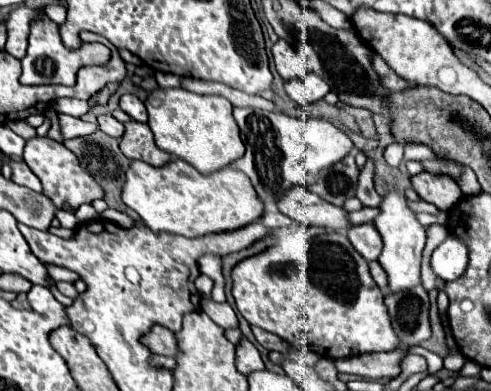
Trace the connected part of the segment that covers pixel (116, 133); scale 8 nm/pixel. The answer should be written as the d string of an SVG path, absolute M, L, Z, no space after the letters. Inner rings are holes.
M109 113L99 115L99 117L97 117L97 123L99 123L101 131L105 131L105 133L107 133L107 135L111 135L111 137L121 137L121 135L125 133L123 123L121 123L121 121L117 121L117 119L115 119L113 115L109 115Z

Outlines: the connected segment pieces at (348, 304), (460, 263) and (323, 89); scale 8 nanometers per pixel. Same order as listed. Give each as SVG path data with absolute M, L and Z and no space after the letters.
M325 231L317 237L311 237L309 245L311 249L305 271L293 267L293 263L277 259L273 247L267 247L265 251L239 261L231 271L233 297L239 313L249 321L249 325L267 329L269 333L279 335L283 341L297 349L309 349L329 359L351 357L371 351L393 351L397 347L397 339L391 327L387 307L383 303L383 293L373 281L363 255L357 253L351 241L337 231Z
M449 235L431 255L431 269L443 281L457 279L467 267L467 247Z
M309 71L301 79L285 81L285 91L299 105L309 105L309 103L315 103L315 101L323 99L329 93L329 87L327 87L327 83L319 75Z

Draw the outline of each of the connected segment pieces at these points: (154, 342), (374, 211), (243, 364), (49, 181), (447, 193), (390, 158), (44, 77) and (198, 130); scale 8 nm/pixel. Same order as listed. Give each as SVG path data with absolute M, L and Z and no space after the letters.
M153 325L149 335L143 337L143 343L149 345L153 349L153 353L157 353L157 355L175 357L179 353L179 345L177 345L175 333L165 329L165 327L161 327L161 325Z
M363 207L355 213L351 213L351 225L361 225L361 223L371 223L379 215L379 207Z
M247 339L237 345L237 367L239 367L239 371L243 371L243 373L253 373L253 371L265 369L259 351L257 351L255 345L251 345Z
M33 137L27 141L25 145L25 153L23 153L25 163L29 165L29 169L41 179L43 183L43 193L59 207L59 209L67 209L65 205L77 209L81 203L91 203L93 199L103 197L103 189L91 179L91 175L87 171L81 169L77 157L63 145L57 143L49 137Z
M421 171L419 175L411 177L411 183L421 199L437 205L443 211L455 207L455 203L463 197L459 185L447 175L433 175L429 171Z
M391 143L385 147L385 161L393 167L397 167L403 161L403 147L401 143Z
M43 7L37 9L37 17L31 23L31 33L29 33L29 47L27 55L21 59L23 73L21 73L21 83L23 85L49 85L49 83L59 83L59 85L73 85L77 79L77 71L87 65L105 65L111 59L109 47L101 43L81 43L77 49L65 47L59 25L51 21L51 17L45 13Z
M155 89L149 93L145 107L149 111L149 127L155 135L155 143L173 157L193 165L201 175L211 175L245 153L239 127L231 113L233 105L225 97L197 95L187 89Z

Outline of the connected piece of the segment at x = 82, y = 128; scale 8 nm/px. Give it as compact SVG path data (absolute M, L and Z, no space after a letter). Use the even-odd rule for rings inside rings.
M59 113L59 127L61 127L63 139L83 137L83 135L89 135L91 131L97 129L95 123L87 123L83 119L77 119L77 117L71 117L71 115L63 115L63 113Z

